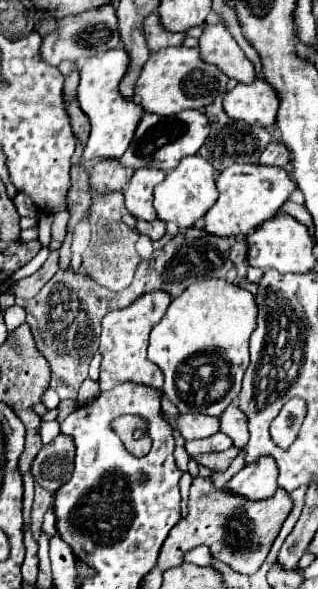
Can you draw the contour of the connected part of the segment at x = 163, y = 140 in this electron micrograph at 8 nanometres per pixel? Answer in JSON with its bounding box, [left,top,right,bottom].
[120,110,210,172]

